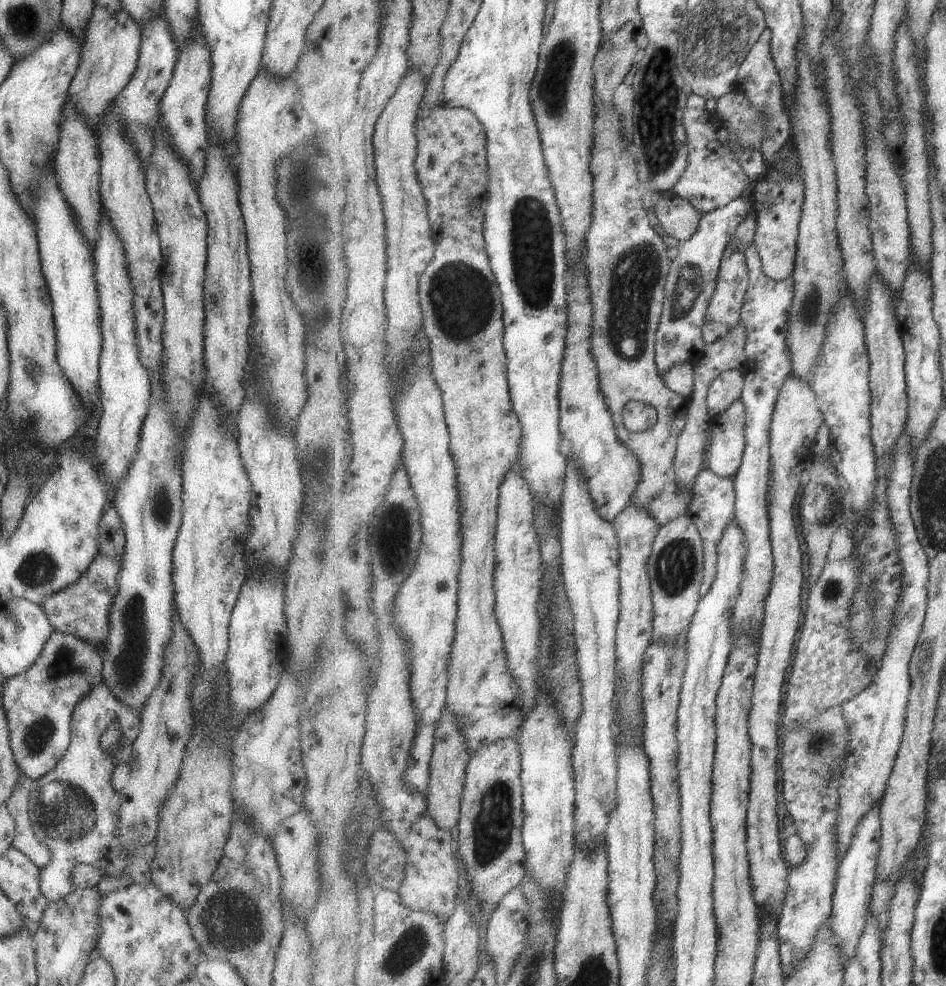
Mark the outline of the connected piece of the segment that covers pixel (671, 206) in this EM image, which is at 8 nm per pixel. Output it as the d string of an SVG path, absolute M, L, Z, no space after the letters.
M670 193L655 198L655 213L666 234L677 241L691 238L703 216L693 202Z

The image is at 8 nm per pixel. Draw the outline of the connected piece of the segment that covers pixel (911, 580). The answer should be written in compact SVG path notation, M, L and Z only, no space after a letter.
M906 431L898 440L895 450L887 494L890 516L898 536L898 551L904 568L904 595L896 612L896 623L890 636L889 648L879 672L869 688L852 701L841 705L844 717L851 728L851 743L848 744L849 755L845 756L843 779L840 780L839 824L836 826L836 832L839 833L836 836L839 841L839 867L851 848L859 823L873 807L880 804L893 774L906 729L908 700L912 694L912 676L909 667L924 630L928 610L929 557L924 544L921 544L910 508L912 482L915 476L915 456L912 454L915 454L915 448Z

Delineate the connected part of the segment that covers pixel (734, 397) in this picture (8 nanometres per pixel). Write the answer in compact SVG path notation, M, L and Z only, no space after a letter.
M733 370L721 374L708 392L709 414L712 421L726 413L739 399L744 389L743 371Z

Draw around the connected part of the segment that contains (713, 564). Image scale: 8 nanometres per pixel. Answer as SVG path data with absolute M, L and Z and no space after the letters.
M709 468L703 469L692 486L692 503L687 516L696 521L700 535L704 540L704 582L700 586L700 595L707 596L715 582L718 571L718 548L724 539L725 529L736 518L736 484L734 479L719 476Z

